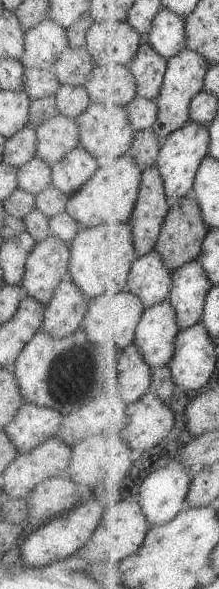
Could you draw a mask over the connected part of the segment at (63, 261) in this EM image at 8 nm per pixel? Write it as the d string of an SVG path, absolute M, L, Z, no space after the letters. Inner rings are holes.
M48 236L33 242L19 283L19 287L25 291L25 297L31 297L41 305L47 303L55 287L66 277L68 258L68 245L55 237Z

